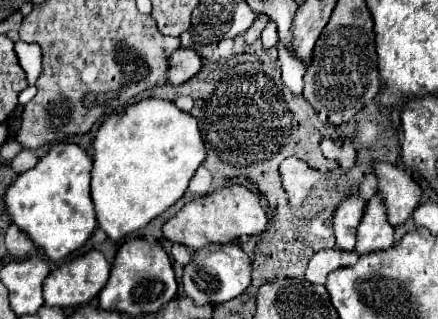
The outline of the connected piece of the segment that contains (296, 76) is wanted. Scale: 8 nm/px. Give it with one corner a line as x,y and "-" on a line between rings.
278,46
278,58
281,62
281,76
287,87
296,95
301,95
304,87
303,77
306,65
292,58
285,48

